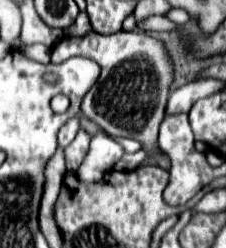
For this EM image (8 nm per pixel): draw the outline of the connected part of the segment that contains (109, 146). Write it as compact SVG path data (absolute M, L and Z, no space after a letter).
M99 133L91 139L89 153L85 155L81 167L77 169L79 179L83 181L99 181L107 171L113 169L113 165L121 159L123 149L119 143L109 139L105 133Z

